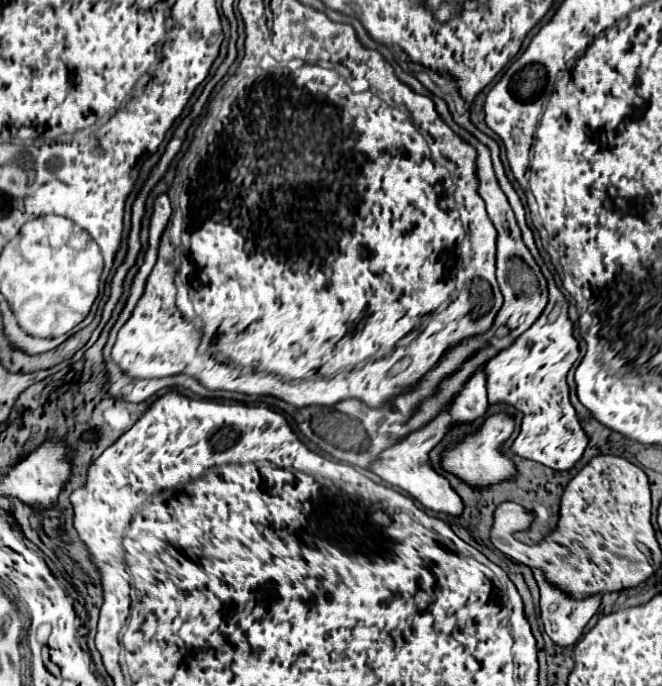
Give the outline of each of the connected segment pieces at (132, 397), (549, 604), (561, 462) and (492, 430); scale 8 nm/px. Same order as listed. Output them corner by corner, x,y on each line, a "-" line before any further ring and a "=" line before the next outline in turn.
124,318
118,320
118,324
114,324
114,328
110,330
110,336
108,336
108,342
102,350
102,356
104,356
104,364
106,364
106,372
108,372
108,394
116,400
124,400
124,402
132,402
132,404
138,404
138,402
144,402
148,400
150,396
154,396
158,390
170,390
170,388
186,388
186,390
192,390
194,394
202,396
202,398
220,398
224,400
224,392
216,390
216,392
210,392
206,390
198,380
186,376
186,374
178,374
178,376
170,376
170,378
160,378
160,380
134,380
134,378
128,378
124,376
122,372
118,372
118,368
112,364
110,360
110,348
114,344
114,338
116,338
116,332
120,330
=
532,568
532,574
540,586
540,610
542,610
544,632
558,646
567,647
575,644
581,638
580,636
583,634
586,624
590,622
590,618
600,608
602,594
594,594
594,596
586,596
584,600
576,600
574,596
568,596
566,592
556,590
552,584
548,584
548,580
544,578
544,572
540,568
=
458,120
460,126
464,126
468,132
472,132
480,142
488,142
486,146
492,152
492,162
494,162
494,170
496,170
496,178
500,182
500,188
504,190
518,226
522,230
524,236
524,244
528,246
528,250
532,252
532,256
536,258
536,262
542,268
542,274
548,280
548,292
550,292
550,300
548,306
544,308
542,316
532,324
530,330
526,330
510,348
498,352
488,364
486,364
486,392
488,392
488,404
506,404
510,408
514,408
518,414
522,414
520,426
518,426
518,434
512,440
510,450
522,458
540,462
552,470
570,470
576,460
580,460
586,444
588,444
588,436
584,434
584,430
580,428
580,422
576,418
576,412
568,400
568,384
566,384
566,374
572,368
572,364
576,362
576,358
580,356
578,350
578,340
572,336
572,322
568,318
568,302
564,298
564,294
558,290
552,272
548,270
548,266
544,264
536,244
534,244
534,236
532,230
526,226
524,220
524,206
514,190
514,186
510,184
510,180
504,174
504,164
500,160
500,146
496,140
488,138
484,132
476,130
474,126
466,126
466,122
=
496,414
490,416
472,436
468,436
464,442
452,446
448,452
444,452
442,456
442,468
460,476
462,480
466,480
472,486
488,486
488,484
496,484
496,482
504,482
508,478
512,478
516,474
514,464
502,454
500,446
504,440
510,438
510,434
514,432
514,420
508,414

